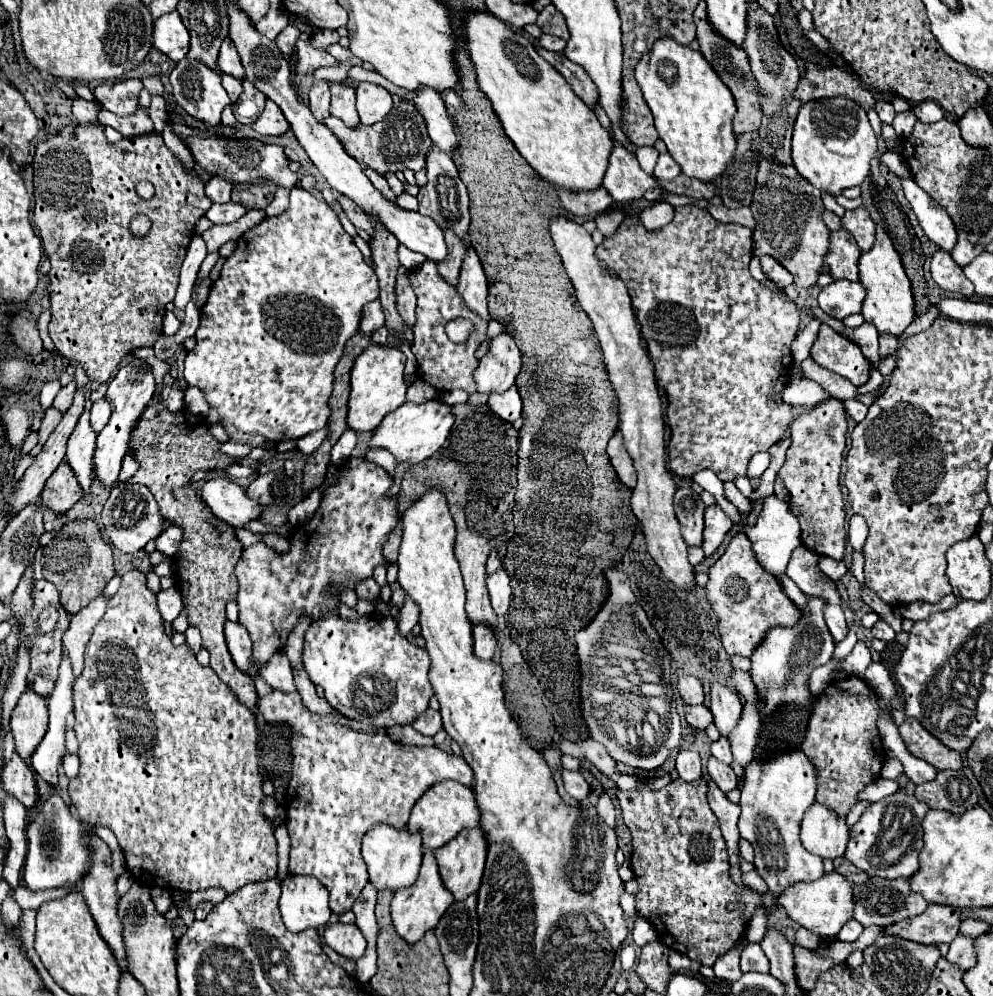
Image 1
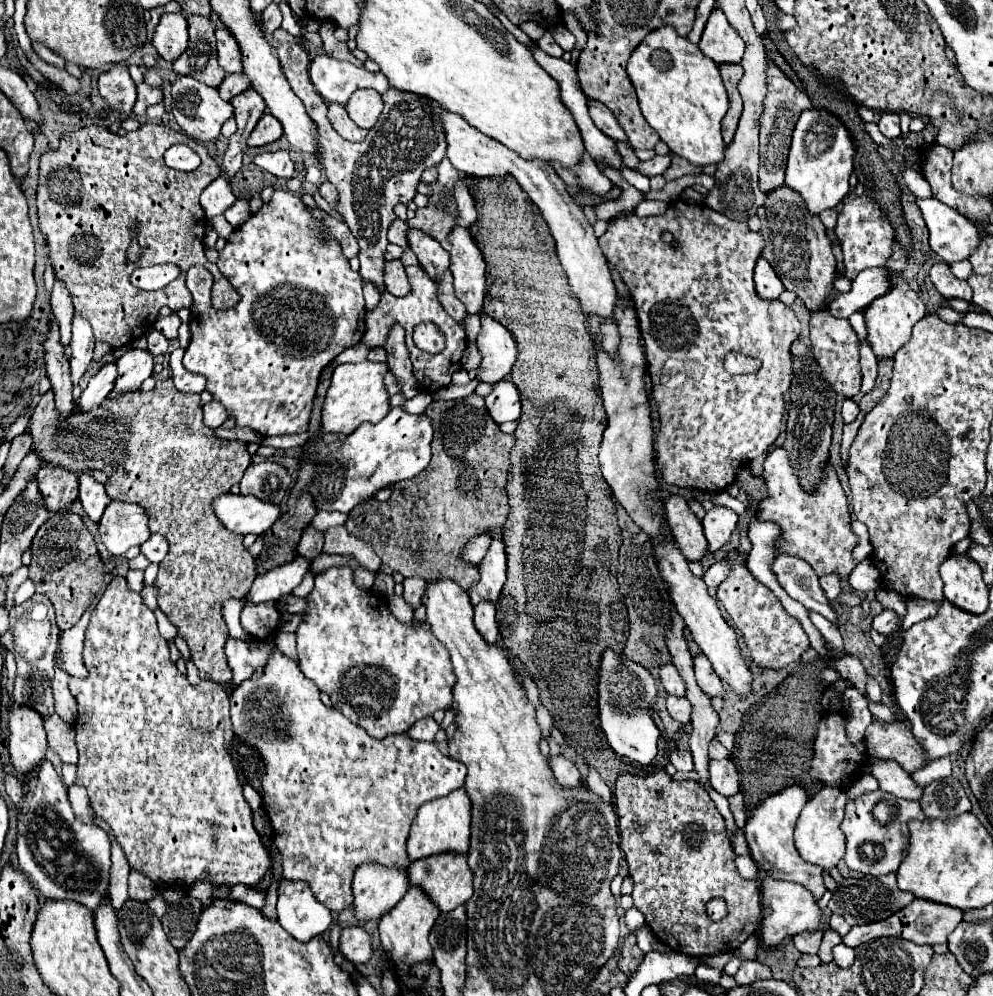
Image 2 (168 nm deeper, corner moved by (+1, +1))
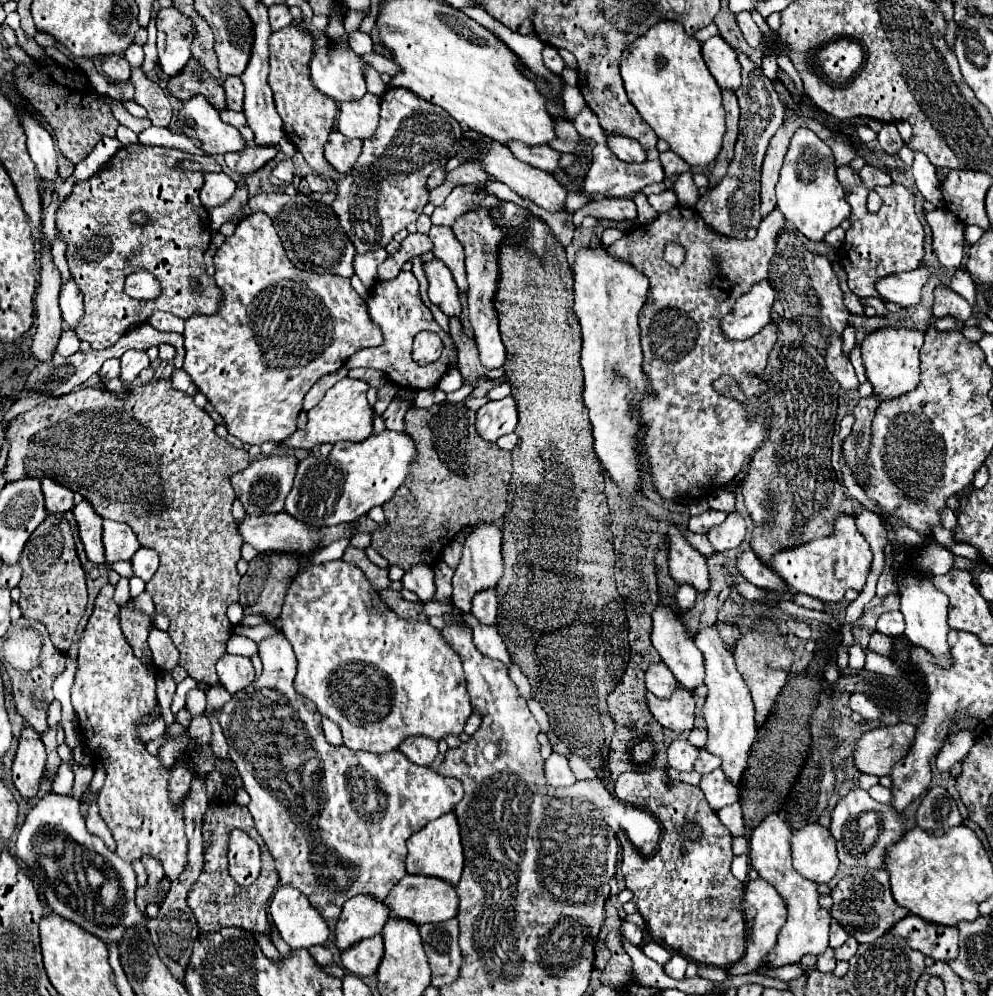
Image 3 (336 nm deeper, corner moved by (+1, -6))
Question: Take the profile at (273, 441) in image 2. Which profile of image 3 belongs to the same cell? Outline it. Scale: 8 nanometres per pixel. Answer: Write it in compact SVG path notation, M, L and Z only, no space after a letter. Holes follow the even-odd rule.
M343 378L339 380L335 386L331 386L327 390L327 394L323 396L323 400L309 410L309 422L305 430L297 430L289 440L285 440L283 444L287 448L315 448L319 444L325 442L341 442L341 440L349 440L349 442L361 442L367 436L373 434L373 406L367 400L367 390L369 390L369 382L365 380L357 380L357 378Z

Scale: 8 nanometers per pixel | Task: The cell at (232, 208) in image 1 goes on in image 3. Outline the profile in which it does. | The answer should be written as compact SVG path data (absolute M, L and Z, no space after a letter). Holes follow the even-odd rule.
M225 172L205 174L205 184L201 188L201 204L207 210L221 206L233 196L235 188L237 188L237 184Z

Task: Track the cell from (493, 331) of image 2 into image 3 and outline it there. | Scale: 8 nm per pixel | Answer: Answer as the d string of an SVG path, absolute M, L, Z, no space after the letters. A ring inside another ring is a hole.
M487 196L477 212L469 212L453 224L453 232L465 248L467 282L469 282L469 292L467 292L467 296L469 296L469 320L471 320L471 326L475 332L475 342L479 348L481 364L489 370L503 368L507 358L509 358L505 344L499 336L497 312L493 308L493 292L497 288L497 248L505 236L505 232L501 232L501 228L497 228L489 216L489 210L495 208L497 204L501 204L501 202L495 196Z

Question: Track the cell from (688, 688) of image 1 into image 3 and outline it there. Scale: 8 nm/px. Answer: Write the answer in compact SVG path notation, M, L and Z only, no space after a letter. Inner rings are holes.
M661 662L653 664L645 672L645 684L647 684L647 690L651 694L655 694L657 698L669 698L673 688L677 688L677 680L675 680L673 672L669 672L669 668Z

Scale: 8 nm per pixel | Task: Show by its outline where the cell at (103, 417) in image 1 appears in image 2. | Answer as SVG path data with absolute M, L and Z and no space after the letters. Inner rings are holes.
M109 363L105 367L101 367L87 383L85 391L81 393L81 399L79 399L79 407L85 409L85 411L91 411L95 407L99 407L105 397L113 391L113 385L115 385L115 379L117 379L117 365L115 363Z

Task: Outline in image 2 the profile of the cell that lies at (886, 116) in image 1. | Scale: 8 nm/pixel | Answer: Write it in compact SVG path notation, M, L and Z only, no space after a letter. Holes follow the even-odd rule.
M883 113L881 121L879 121L879 131L889 139L899 137L901 135L901 131L899 131L899 115L897 113Z

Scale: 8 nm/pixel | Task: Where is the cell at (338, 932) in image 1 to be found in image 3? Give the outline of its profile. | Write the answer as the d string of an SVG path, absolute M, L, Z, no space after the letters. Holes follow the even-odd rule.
M381 934L371 936L369 940L361 940L361 944L353 944L353 948L341 952L343 966L357 976L373 976L377 972L381 958L383 958Z

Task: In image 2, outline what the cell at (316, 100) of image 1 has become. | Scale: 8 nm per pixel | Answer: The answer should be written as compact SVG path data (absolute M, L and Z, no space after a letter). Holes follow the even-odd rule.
M327 55L313 57L309 73L313 87L327 103L345 105L355 89L371 87L379 93L385 93L389 87L389 81L381 71L371 73L363 67L355 67L349 61L333 59Z

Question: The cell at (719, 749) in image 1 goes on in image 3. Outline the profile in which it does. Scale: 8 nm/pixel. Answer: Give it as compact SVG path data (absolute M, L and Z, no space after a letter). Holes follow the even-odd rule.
M705 748L699 750L699 756L697 756L697 762L695 762L695 772L699 774L709 774L711 770L719 768L721 766L721 760L717 760L717 756L713 756L711 752L707 752Z

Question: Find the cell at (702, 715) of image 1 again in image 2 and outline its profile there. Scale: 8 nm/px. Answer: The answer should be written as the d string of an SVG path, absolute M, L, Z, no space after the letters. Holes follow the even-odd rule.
M667 695L667 711L669 715L679 721L679 723L689 723L689 713L691 713L691 705L689 701L685 701L685 697L673 697Z

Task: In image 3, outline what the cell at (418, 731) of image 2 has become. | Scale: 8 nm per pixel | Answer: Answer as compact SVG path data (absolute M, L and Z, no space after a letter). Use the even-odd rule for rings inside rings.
M409 736L399 748L411 762L415 764L431 764L437 756L437 742L435 740L425 740L425 736Z

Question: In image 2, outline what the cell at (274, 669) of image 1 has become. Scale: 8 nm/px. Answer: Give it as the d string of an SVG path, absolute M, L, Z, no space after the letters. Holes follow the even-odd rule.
M229 637L223 651L229 669L233 671L233 683L239 685L245 679L251 679L251 675L259 667L265 667L265 661L269 659L271 653L271 645L263 641L239 641Z

